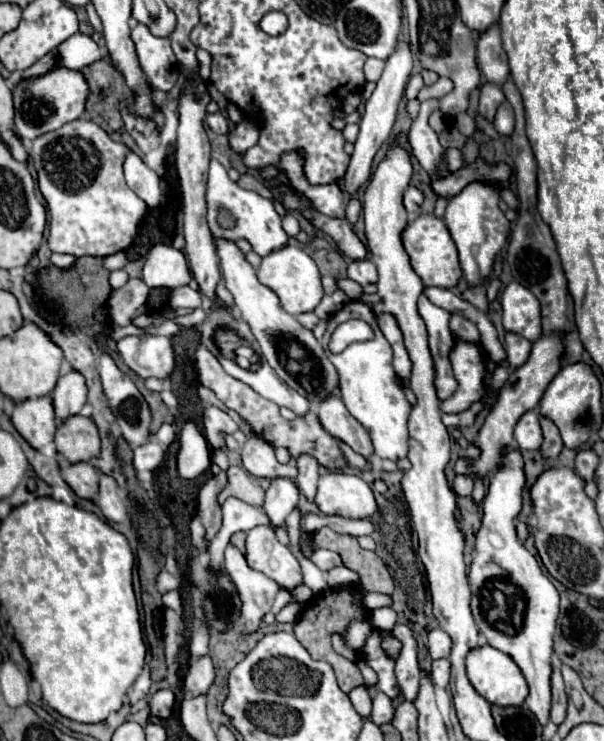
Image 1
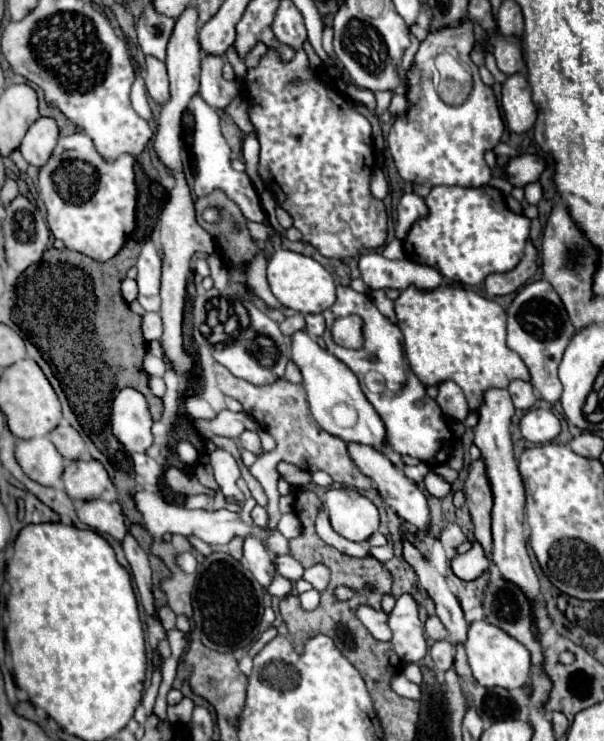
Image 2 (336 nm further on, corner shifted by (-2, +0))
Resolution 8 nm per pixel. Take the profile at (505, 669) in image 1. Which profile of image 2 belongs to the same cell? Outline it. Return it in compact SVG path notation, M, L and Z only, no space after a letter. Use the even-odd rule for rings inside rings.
M486 620L470 624L466 638L466 654L468 654L470 670L476 682L482 686L500 686L506 690L514 690L514 688L522 688L528 682L530 652L524 648L524 644L516 642L516 638L504 634L504 630L492 626Z

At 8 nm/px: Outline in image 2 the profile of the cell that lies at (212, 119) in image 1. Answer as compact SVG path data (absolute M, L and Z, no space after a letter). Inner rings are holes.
M202 54L202 72L200 72L200 96L214 108L226 108L236 96L236 82L222 78L222 56Z

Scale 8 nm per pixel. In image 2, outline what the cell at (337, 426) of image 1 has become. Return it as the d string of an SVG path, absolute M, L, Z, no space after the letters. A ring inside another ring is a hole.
M348 444L348 452L352 456L352 460L356 462L356 466L372 478L374 482L374 488L380 492L380 496L386 500L386 504L390 504L390 508L408 524L412 526L414 530L420 530L420 532L428 532L428 524L430 524L430 510L428 510L428 504L426 504L426 496L422 494L422 490L412 484L402 470L398 470L382 452L370 448L370 446L362 446L362 444Z

